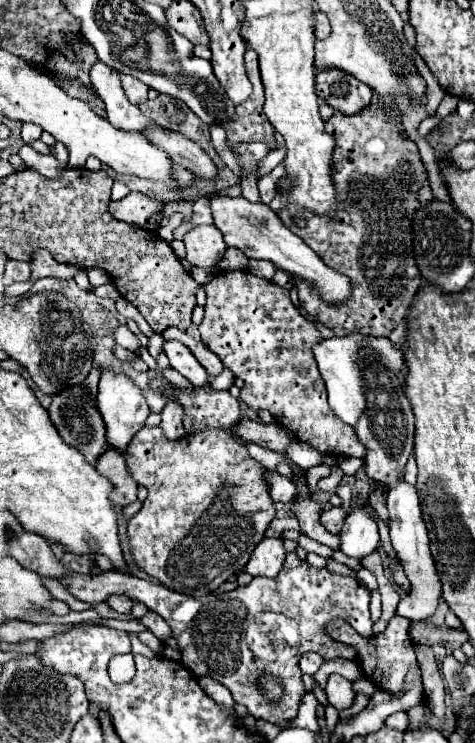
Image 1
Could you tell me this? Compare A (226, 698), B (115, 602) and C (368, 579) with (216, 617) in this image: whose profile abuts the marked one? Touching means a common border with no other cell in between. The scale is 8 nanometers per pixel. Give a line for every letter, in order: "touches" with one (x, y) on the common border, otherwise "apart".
A: touches (219, 682)
B: touches (120, 594)
C: touches (363, 584)

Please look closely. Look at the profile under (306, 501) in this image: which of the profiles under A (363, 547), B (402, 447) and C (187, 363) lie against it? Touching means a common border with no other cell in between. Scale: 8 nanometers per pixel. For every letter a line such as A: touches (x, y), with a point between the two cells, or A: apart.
A: touches (340, 542)
B: apart
C: apart

